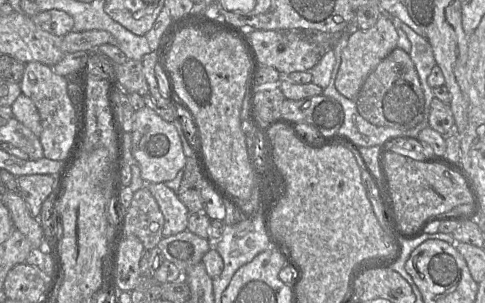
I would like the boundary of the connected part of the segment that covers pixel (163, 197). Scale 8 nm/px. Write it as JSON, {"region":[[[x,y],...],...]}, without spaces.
{"region":[[[145,183],[155,198],[164,217],[163,237],[170,237],[187,230],[189,211],[177,194],[165,183]]]}

